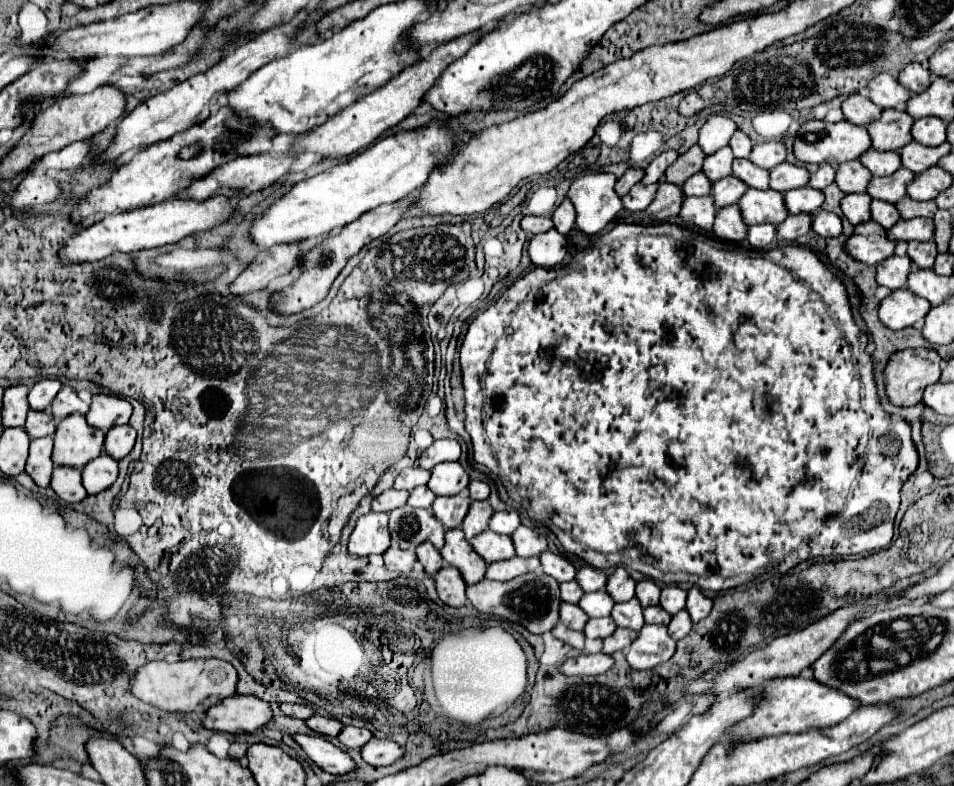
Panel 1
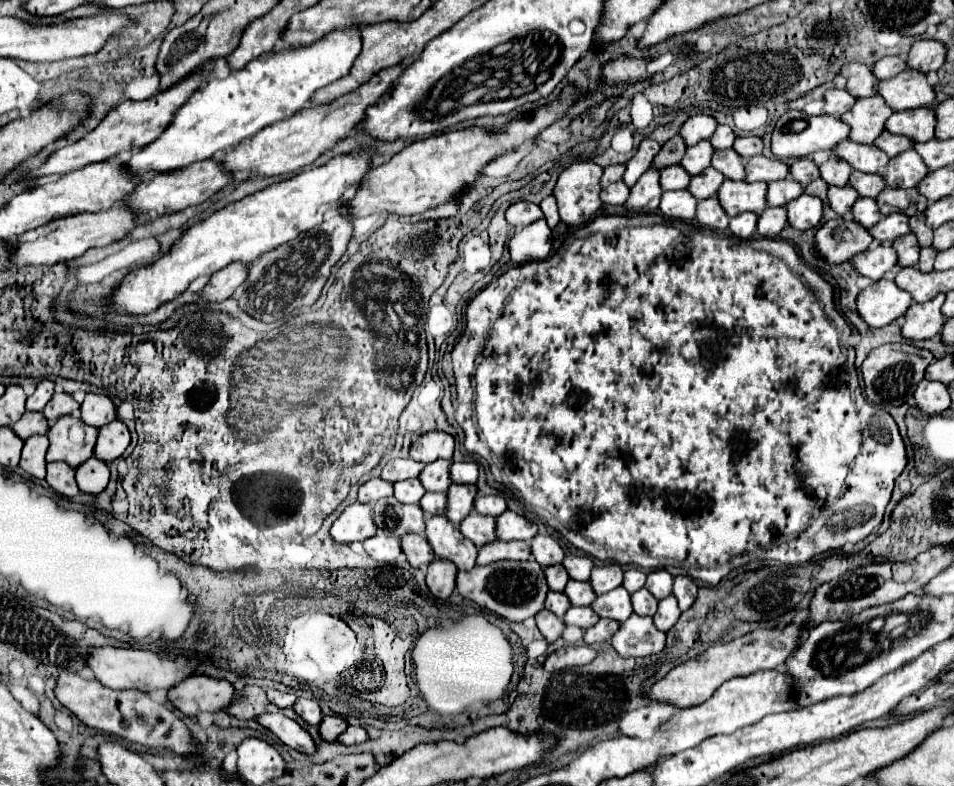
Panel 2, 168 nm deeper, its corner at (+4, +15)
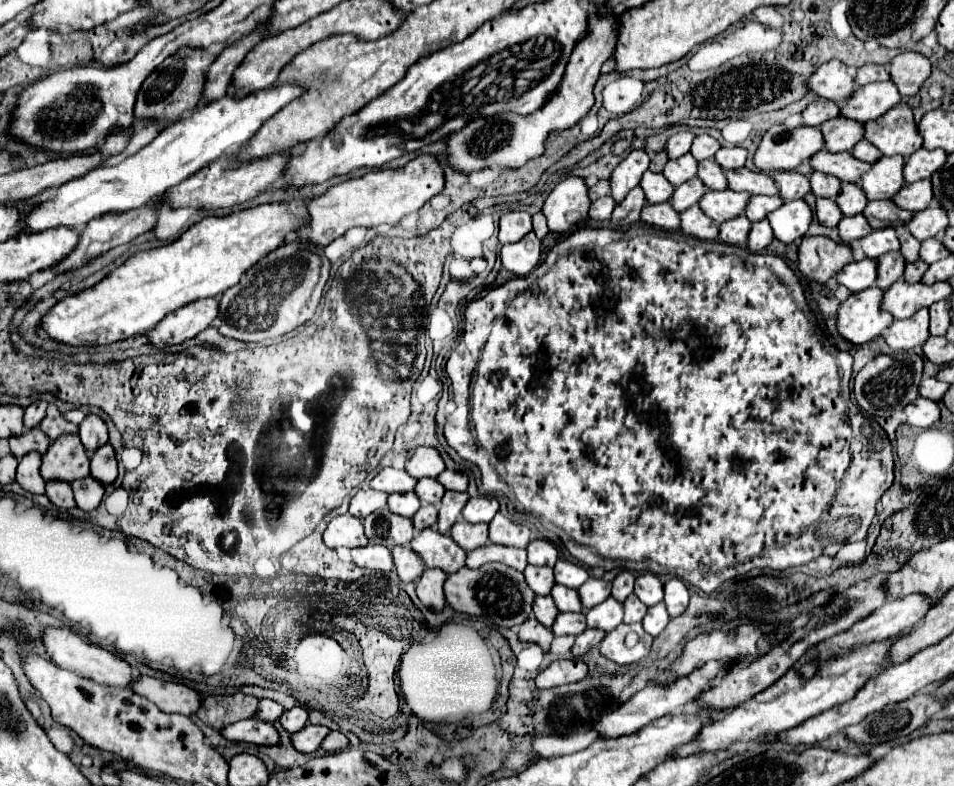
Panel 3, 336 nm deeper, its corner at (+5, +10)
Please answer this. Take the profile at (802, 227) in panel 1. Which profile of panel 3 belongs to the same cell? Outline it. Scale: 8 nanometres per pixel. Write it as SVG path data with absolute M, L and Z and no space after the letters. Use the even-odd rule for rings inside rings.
M763 219L759 223L753 223L753 227L749 231L749 237L747 237L747 249L751 253L761 253L769 247L771 241L773 241L771 225L767 225L767 219Z

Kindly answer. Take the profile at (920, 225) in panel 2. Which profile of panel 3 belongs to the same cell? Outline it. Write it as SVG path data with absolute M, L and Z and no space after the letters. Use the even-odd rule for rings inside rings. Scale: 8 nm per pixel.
M899 225L899 227L895 227L897 229L897 237L899 237L899 243L901 243L901 255L903 255L903 259L907 261L907 263L911 263L911 261L917 261L919 259L919 245L921 243L917 243L913 237L911 237L911 233L907 233L905 229L903 229L903 225Z

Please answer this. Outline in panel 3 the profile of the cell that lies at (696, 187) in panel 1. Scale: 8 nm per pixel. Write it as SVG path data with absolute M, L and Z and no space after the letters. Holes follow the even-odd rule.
M651 171L643 173L639 187L643 189L647 203L651 203L651 205L669 201L671 191L673 191L673 187L667 185L667 179L661 173L651 173Z

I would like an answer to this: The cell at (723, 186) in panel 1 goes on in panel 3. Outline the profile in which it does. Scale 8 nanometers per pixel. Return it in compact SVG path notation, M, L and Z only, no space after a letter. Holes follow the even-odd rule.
M693 177L691 181L685 181L683 185L675 187L675 191L673 191L669 203L671 203L671 207L673 207L675 211L681 213L681 211L685 211L687 207L695 205L695 203L699 201L699 197L703 197L705 191L707 191L707 189L703 189L703 183L701 183L697 177Z

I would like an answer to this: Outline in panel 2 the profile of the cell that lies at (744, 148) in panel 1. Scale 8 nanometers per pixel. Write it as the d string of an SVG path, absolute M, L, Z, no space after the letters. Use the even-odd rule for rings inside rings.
M720 124L720 126L716 128L716 132L712 134L712 138L710 138L710 142L712 142L712 146L714 146L716 150L732 148L732 146L734 146L734 140L736 140L736 134L734 134L732 128L726 126L726 124Z

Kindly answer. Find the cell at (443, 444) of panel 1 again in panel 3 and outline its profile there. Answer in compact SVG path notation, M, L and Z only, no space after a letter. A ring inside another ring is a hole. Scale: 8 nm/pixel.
M417 447L407 453L405 471L415 479L437 477L443 469L445 469L445 463L433 447Z

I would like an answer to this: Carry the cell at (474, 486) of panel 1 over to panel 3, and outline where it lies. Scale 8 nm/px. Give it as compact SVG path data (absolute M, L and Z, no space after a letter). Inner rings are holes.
M445 469L439 477L439 483L449 489L449 491L467 491L467 475L465 473L459 473L459 471L451 471L451 469Z

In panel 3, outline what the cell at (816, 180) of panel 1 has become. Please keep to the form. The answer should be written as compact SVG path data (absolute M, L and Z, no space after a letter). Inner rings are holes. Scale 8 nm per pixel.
M779 171L771 177L779 187L779 195L783 201L801 199L805 193L809 193L809 179L797 171Z

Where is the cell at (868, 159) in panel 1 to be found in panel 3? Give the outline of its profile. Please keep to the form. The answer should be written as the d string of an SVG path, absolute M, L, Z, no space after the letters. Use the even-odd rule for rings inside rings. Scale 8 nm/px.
M819 151L809 159L813 171L825 173L825 175L833 175L841 181L851 181L857 183L859 177L871 169L869 163L865 161L855 161L849 153L825 153Z

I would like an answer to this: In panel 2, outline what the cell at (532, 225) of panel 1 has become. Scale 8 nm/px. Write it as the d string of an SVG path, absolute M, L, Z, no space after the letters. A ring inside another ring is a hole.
M516 202L512 204L508 210L506 210L506 220L512 228L524 228L536 220L544 218L544 212L538 204L532 204L532 202Z

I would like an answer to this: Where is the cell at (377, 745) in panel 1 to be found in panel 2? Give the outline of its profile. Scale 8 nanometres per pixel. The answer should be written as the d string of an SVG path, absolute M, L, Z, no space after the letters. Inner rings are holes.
M348 726L346 732L342 732L340 738L338 738L338 742L346 744L346 746L362 744L362 742L366 742L366 740L370 740L370 738L368 738L368 732L366 732L362 726Z

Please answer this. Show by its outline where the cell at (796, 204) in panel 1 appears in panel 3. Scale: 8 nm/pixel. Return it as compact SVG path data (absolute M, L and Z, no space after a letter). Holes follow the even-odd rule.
M755 195L755 197L751 197L751 201L749 201L747 207L745 207L745 217L747 217L751 223L761 221L761 219L765 219L771 211L775 211L779 205L783 205L783 203L779 201L779 195L775 195L775 197L759 197L759 195Z

